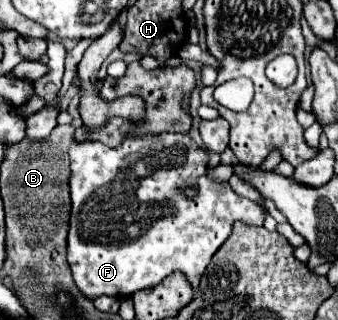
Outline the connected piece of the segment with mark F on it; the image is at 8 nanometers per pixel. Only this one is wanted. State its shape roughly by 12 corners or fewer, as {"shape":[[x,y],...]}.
{"shape":[[189,135],[71,147],[83,295],[197,287],[233,221]]}

